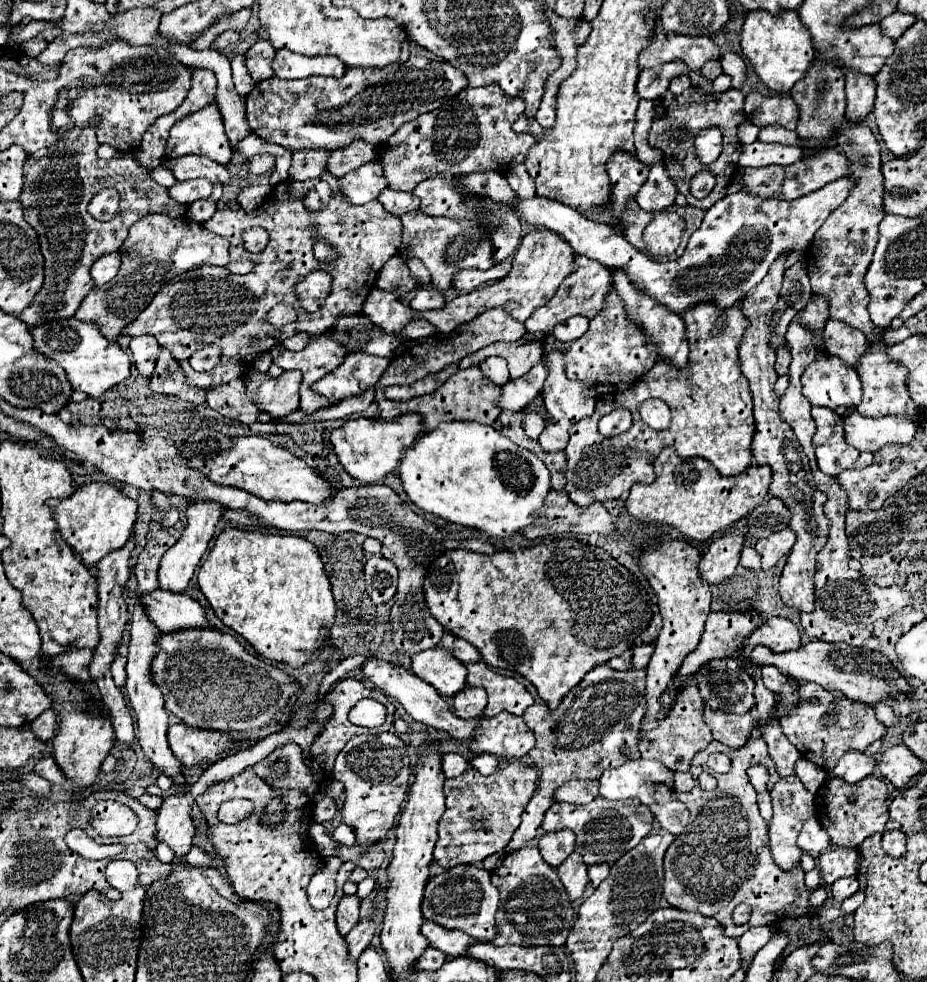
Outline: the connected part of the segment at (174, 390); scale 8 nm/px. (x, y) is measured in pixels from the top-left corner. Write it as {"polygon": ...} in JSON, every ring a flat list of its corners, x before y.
{"polygon":[[161,349,157,367,155,367,155,377,151,377,149,387,155,393,165,393,165,395,175,395,183,401,189,401,193,405,201,405,205,403,207,391,203,389,191,389,185,383,185,375,179,367,179,363,171,357,171,353,167,349]]}

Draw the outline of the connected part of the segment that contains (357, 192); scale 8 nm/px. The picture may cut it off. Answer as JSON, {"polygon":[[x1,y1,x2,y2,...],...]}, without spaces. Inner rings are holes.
{"polygon":[[379,157,339,179,339,189,351,205,365,205,377,199,387,185,389,183,383,177,383,163]]}

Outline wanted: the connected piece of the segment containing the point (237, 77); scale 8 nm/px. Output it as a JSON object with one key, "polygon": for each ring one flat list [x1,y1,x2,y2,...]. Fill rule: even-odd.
{"polygon":[[235,55,231,61,233,67,233,83,239,95,249,95,251,89,255,87,255,81,251,81,251,75,247,73,247,67,243,65,243,55]]}

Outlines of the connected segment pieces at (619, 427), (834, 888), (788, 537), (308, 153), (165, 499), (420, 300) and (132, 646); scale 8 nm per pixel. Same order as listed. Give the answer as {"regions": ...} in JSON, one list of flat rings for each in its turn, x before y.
{"regions":[[[617,408,599,421,599,431,605,437,623,433,633,425,633,417,629,409]],[[845,877,845,879,837,879,837,881,831,885,831,895,833,895,835,901,843,903,843,901,849,899,857,889,859,889,857,877]],[[789,527,779,531,779,533,773,533,767,539,759,539,755,549,763,557,763,569,771,569,773,565,777,565,777,561,781,557,789,555,795,539,797,539,797,535]],[[303,149,295,151,291,157,289,177,295,181,305,181,319,177,327,165,327,151,321,149]],[[151,491,149,495,151,495,151,503,153,503,153,507,155,507,155,509,165,511,165,509,169,509,169,507,171,507,171,499,169,499,169,495,167,495,167,493]],[[423,287,415,293,415,297,411,299,409,307,415,311,431,311,431,309,443,309,445,305,445,295,437,289,431,287]],[[137,603,135,611,133,611,133,623,131,623,131,643,129,643,129,655,127,655,127,695,129,695,129,703,135,711,137,717,137,739,139,745,145,753,145,757,153,763,153,767,163,773,165,777,169,777,173,781,175,787,181,787,185,783,185,775,183,775,183,767,181,763,173,757,169,743,167,743,167,711,163,707,163,695,159,691,159,687,155,687,155,683,151,681,151,659,155,657,155,653,159,651,159,647,155,645,155,639,161,633,155,629,155,625,151,625,151,621,147,619,147,615,141,611,141,605]]]}

